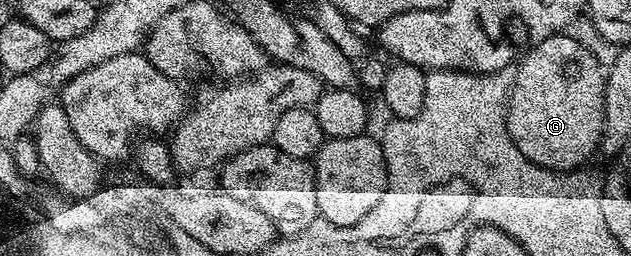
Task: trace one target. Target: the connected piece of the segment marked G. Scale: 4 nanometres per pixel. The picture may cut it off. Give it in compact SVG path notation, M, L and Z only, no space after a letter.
M556 35L545 39L541 43L531 46L522 54L521 60L514 66L513 80L511 82L511 92L507 98L505 112L507 115L507 130L513 139L513 143L517 147L517 151L521 151L521 155L525 155L525 159L529 159L534 165L540 165L541 168L548 171L554 169L575 169L578 165L583 165L591 157L594 149L600 148L603 140L603 120L605 119L605 76L604 66L599 66L599 61L578 41L575 37L567 37L568 35Z

